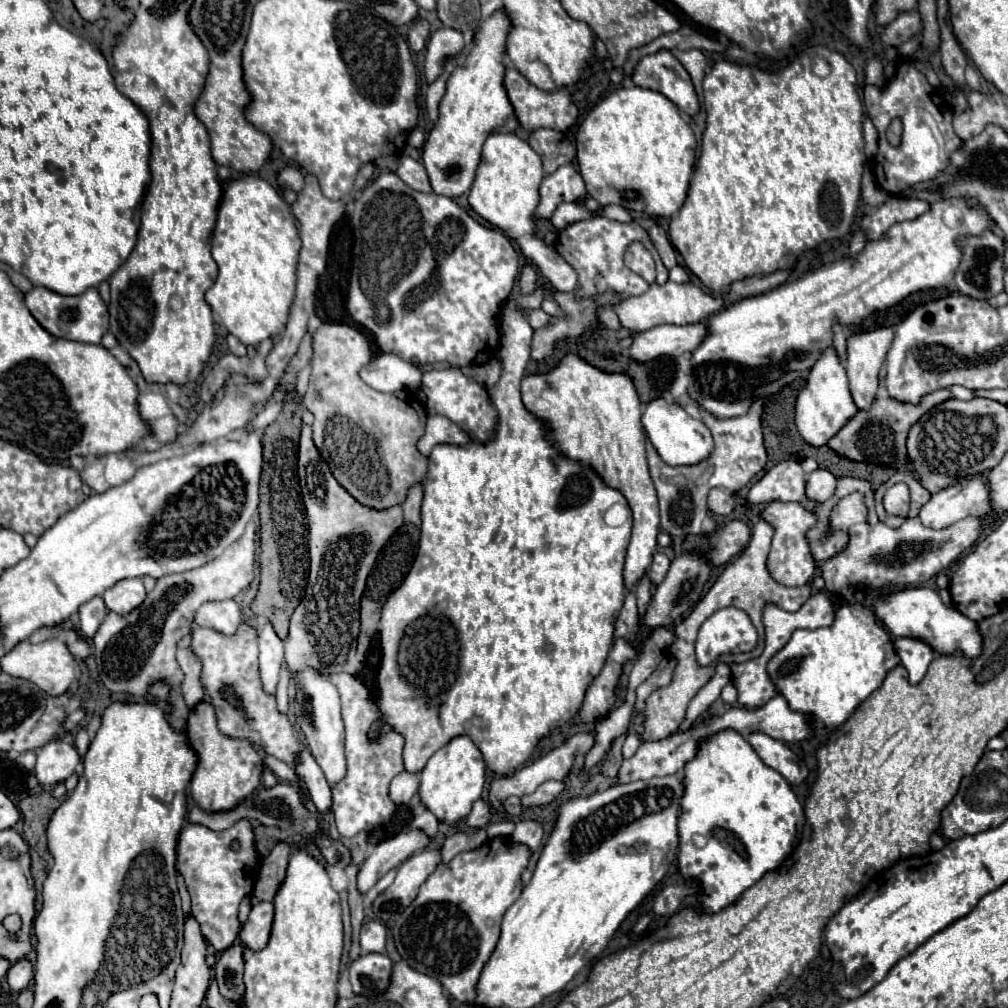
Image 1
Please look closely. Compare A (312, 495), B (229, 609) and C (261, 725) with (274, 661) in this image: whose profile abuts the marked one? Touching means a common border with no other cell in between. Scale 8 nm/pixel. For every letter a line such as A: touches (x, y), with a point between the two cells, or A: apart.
A: touches (284, 651)
B: apart
C: touches (258, 666)

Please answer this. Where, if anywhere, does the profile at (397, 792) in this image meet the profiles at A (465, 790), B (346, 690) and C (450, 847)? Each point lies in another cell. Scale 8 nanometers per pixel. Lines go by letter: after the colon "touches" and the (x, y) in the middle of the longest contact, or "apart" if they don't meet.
A: touches (419, 783)
B: touches (388, 787)
C: apart

